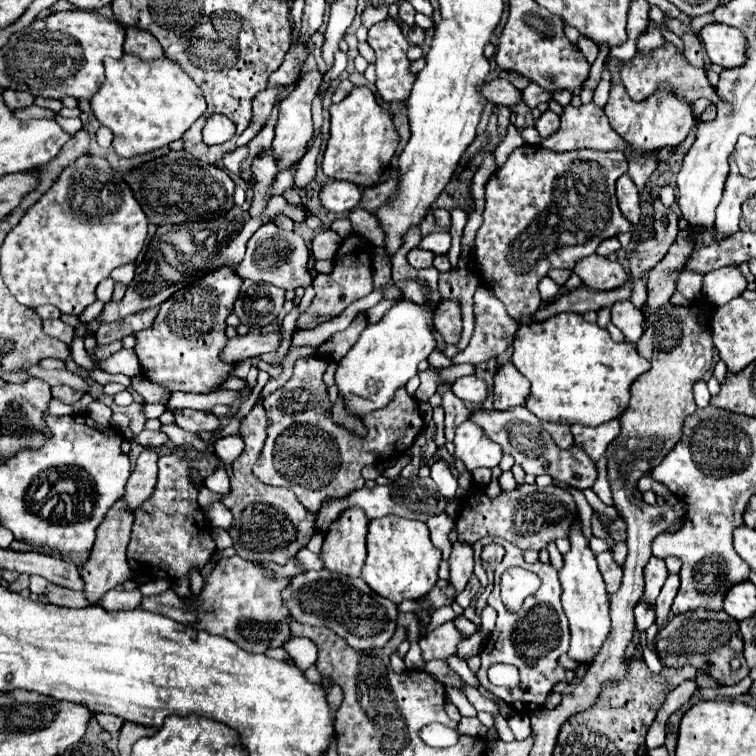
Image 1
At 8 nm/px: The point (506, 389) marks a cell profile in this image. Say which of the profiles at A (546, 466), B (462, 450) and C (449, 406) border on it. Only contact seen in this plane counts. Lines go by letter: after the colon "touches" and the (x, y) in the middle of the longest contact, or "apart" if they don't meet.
A: touches (508, 408)
B: apart
C: apart

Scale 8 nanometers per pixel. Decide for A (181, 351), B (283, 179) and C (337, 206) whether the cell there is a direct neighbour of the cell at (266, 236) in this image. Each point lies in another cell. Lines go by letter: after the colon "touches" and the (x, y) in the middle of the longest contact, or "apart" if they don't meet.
A: touches (237, 273)
B: apart
C: apart

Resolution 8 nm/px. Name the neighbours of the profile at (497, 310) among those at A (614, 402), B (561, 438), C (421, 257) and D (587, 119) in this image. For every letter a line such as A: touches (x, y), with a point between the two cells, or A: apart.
A: touches (515, 335)
B: apart
C: apart
D: apart

